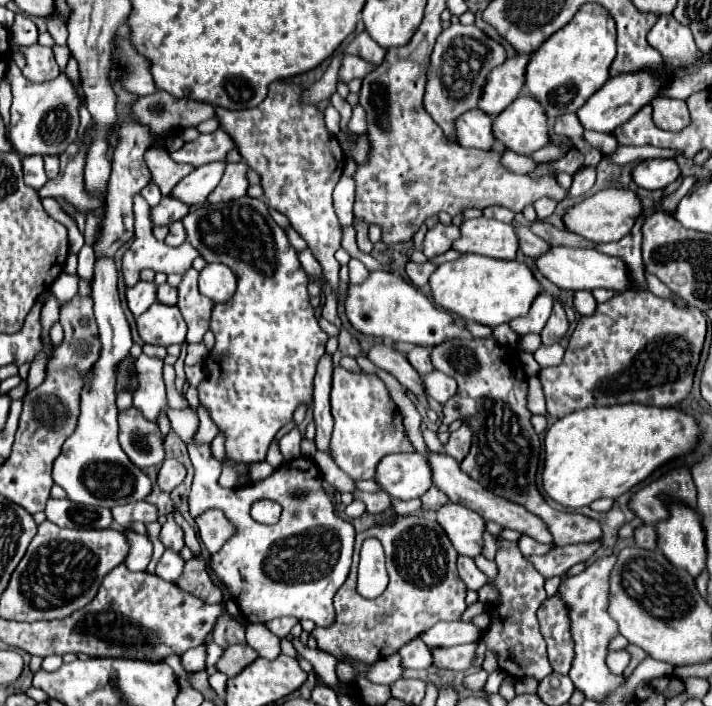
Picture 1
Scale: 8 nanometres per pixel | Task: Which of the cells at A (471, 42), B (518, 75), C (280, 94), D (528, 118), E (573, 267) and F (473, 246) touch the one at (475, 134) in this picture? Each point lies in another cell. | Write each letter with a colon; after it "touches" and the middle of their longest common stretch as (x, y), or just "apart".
A: touches (457, 120)
B: touches (485, 112)
C: apart
D: touches (493, 132)
E: apart
F: apart

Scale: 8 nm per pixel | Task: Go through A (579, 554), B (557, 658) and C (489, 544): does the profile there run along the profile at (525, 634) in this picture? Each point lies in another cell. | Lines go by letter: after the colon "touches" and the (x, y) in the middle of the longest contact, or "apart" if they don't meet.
A: touches (535, 568)
B: touches (542, 635)
C: touches (496, 547)

